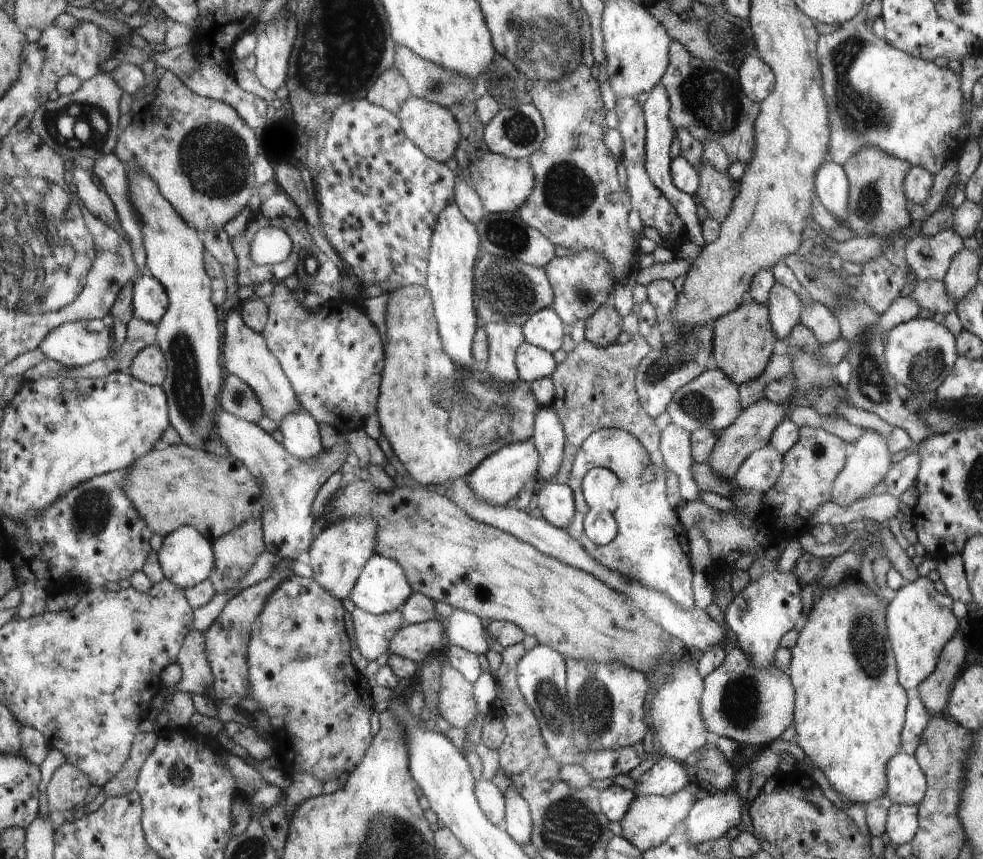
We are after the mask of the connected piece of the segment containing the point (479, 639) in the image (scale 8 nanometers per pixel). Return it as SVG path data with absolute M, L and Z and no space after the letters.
M454 609L450 612L450 616L441 618L446 630L446 644L462 647L478 656L486 654L489 651L489 645L492 640L486 634L486 625L471 612L465 610Z

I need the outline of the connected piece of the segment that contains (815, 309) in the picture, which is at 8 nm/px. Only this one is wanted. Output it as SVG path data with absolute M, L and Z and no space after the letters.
M812 302L805 306L800 314L800 322L815 331L816 338L823 344L840 338L840 322L823 304Z

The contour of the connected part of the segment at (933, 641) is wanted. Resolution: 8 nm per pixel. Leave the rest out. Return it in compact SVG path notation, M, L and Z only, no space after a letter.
M920 577L916 582L902 586L889 599L887 604L888 635L899 662L900 686L904 690L918 687L925 678L934 672L944 646L948 644L950 638L954 638L954 634L958 633L958 620L954 618L950 606L952 606L952 597L938 592L928 577Z

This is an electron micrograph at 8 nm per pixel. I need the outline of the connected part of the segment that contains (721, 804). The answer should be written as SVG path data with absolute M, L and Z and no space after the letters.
M734 787L716 794L705 796L700 794L696 804L692 806L684 822L688 826L687 830L694 843L706 842L706 840L716 840L726 835L730 828L736 828L742 818L742 806L744 802L735 791Z

